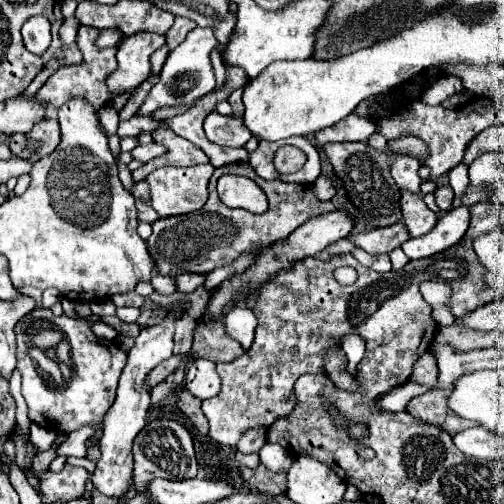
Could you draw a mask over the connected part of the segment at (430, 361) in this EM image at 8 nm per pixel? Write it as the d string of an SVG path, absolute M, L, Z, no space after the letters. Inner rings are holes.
M424 353L420 361L416 361L410 381L416 385L424 385L428 389L438 387L438 367L436 367L436 359L432 357L432 353Z

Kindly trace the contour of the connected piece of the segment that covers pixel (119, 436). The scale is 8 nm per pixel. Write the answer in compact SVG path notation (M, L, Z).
M188 301L172 303L172 307L166 311L166 315L160 319L158 325L146 327L144 331L140 331L140 335L134 341L134 347L128 353L128 363L122 371L120 385L118 385L118 397L116 397L112 409L108 409L108 413L104 417L104 429L102 429L104 435L100 439L102 457L100 457L94 477L92 477L94 487L100 489L108 497L120 497L128 491L130 477L132 477L132 441L138 435L138 431L148 423L148 417L150 417L150 411L148 411L150 395L148 395L146 377L156 365L160 365L164 359L172 357L174 323L186 311L188 311Z

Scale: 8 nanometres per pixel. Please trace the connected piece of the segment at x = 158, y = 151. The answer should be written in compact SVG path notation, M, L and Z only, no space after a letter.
M152 141L150 145L138 145L136 149L132 149L132 159L134 159L134 161L140 161L140 163L146 163L146 161L150 161L152 157L158 157L158 155L162 155L162 153L164 153L164 147L156 145L156 143Z

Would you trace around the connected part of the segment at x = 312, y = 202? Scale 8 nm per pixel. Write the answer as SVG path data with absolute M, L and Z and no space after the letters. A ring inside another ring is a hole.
M248 161L214 169L210 183L208 183L210 197L204 205L204 209L200 209L196 213L180 215L180 217L160 217L158 221L152 223L154 231L152 231L150 239L146 241L146 245L148 245L150 257L156 265L158 275L176 277L184 271L186 273L208 273L216 267L226 267L226 265L234 263L246 251L256 251L264 245L270 245L278 239L288 237L288 233L292 233L296 227L300 227L306 219L312 219L312 217L318 217L318 215L324 215L324 213L330 213L336 209L330 201L320 201L316 197L312 185L284 183L280 179L264 181L262 177L256 183L268 197L268 203L270 203L268 211L262 215L256 215L256 213L250 213L244 209L232 209L232 207L226 207L218 199L218 193L216 193L216 181L220 175L226 175L226 173L250 177L250 173L254 173L254 169L250 167Z

